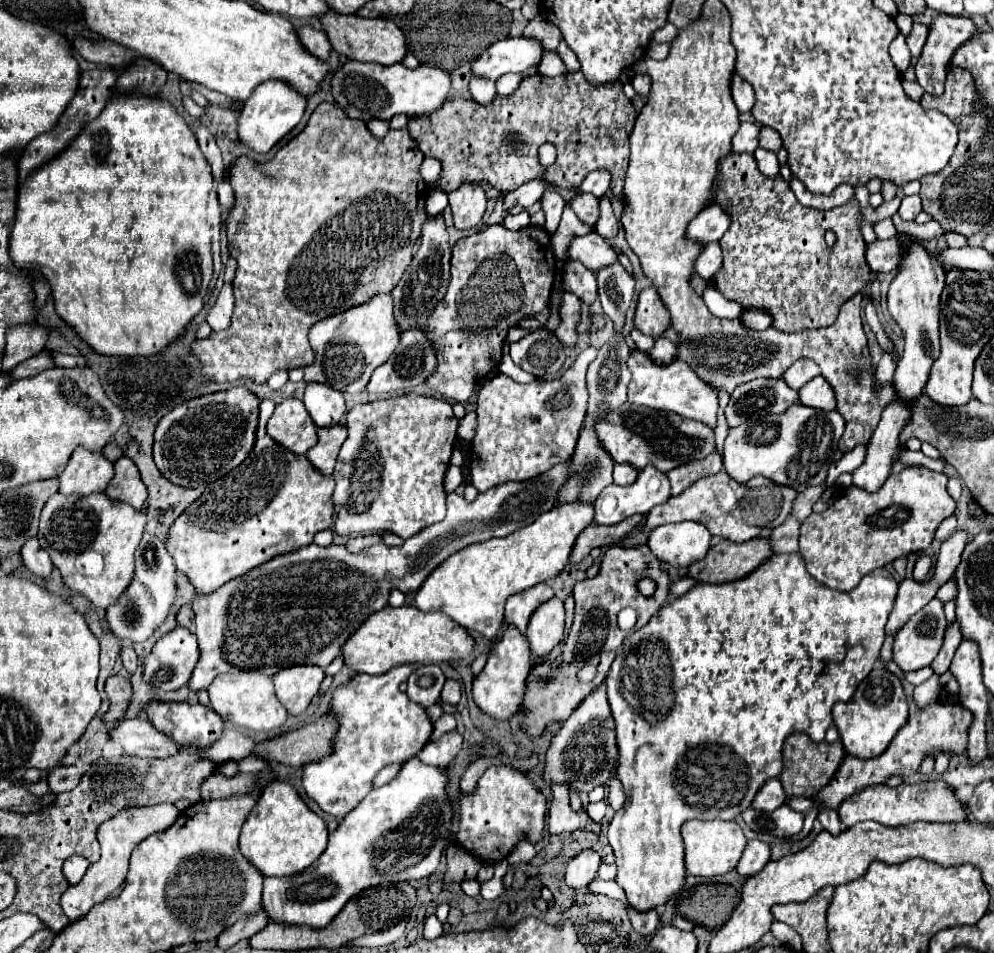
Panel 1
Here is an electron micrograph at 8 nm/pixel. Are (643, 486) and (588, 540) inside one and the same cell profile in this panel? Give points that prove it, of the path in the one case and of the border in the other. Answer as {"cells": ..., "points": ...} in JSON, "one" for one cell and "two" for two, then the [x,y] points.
{"cells":"two","points":[[593,524],[615,525],[616,523],[621,523],[622,521],[624,521],[624,519],[629,519],[634,515],[642,515]]}

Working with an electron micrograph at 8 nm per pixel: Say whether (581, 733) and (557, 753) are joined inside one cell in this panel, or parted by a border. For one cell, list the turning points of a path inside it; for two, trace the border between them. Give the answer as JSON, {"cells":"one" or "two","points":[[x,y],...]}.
{"cells":"one","points":[[556,748]]}

